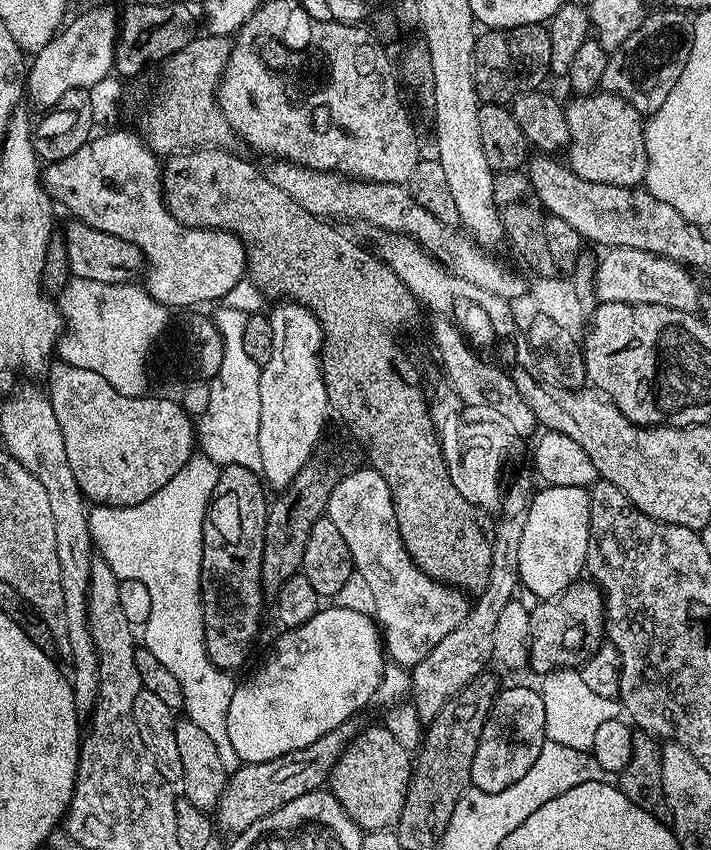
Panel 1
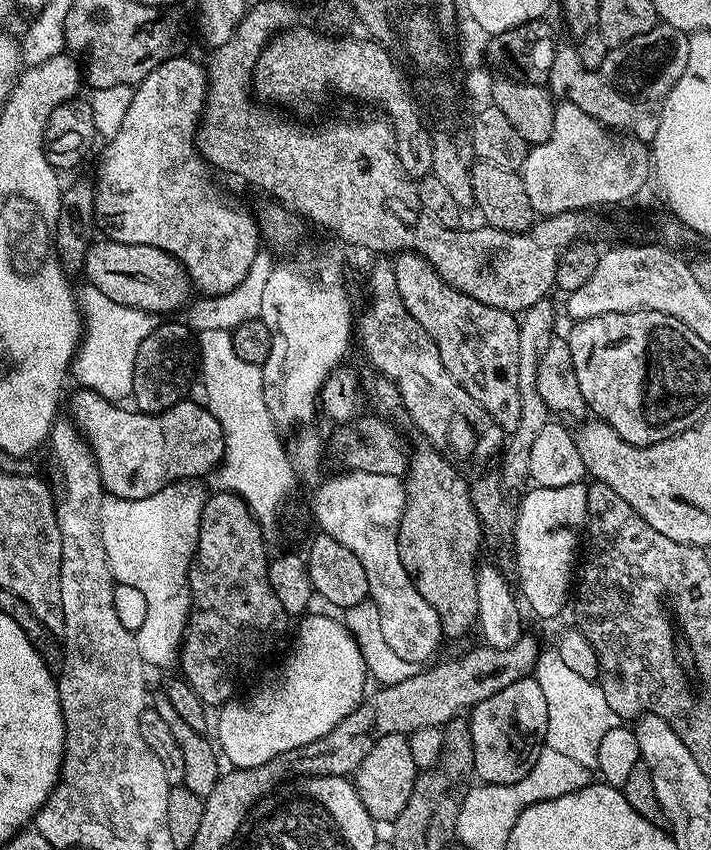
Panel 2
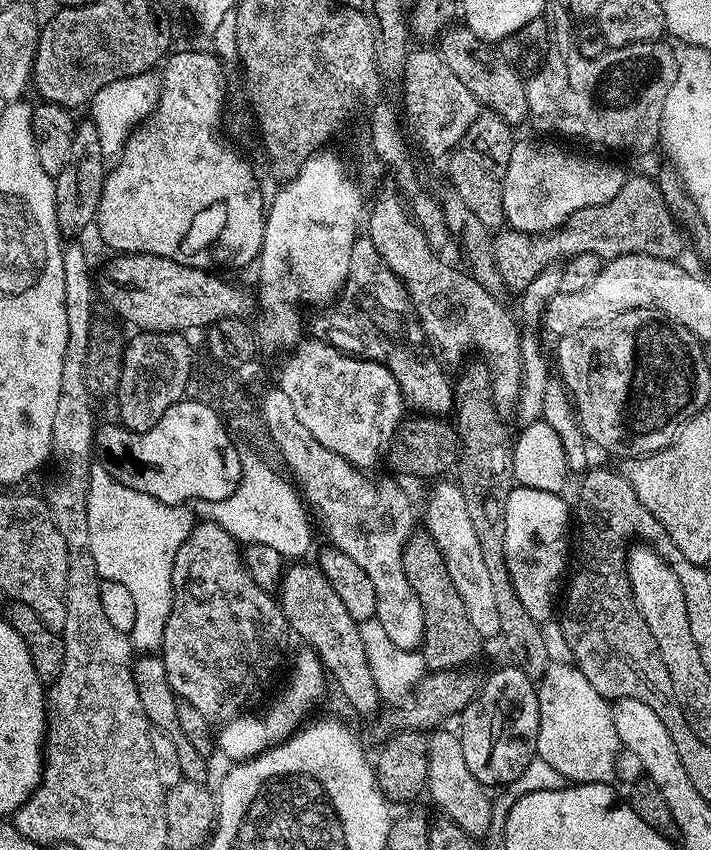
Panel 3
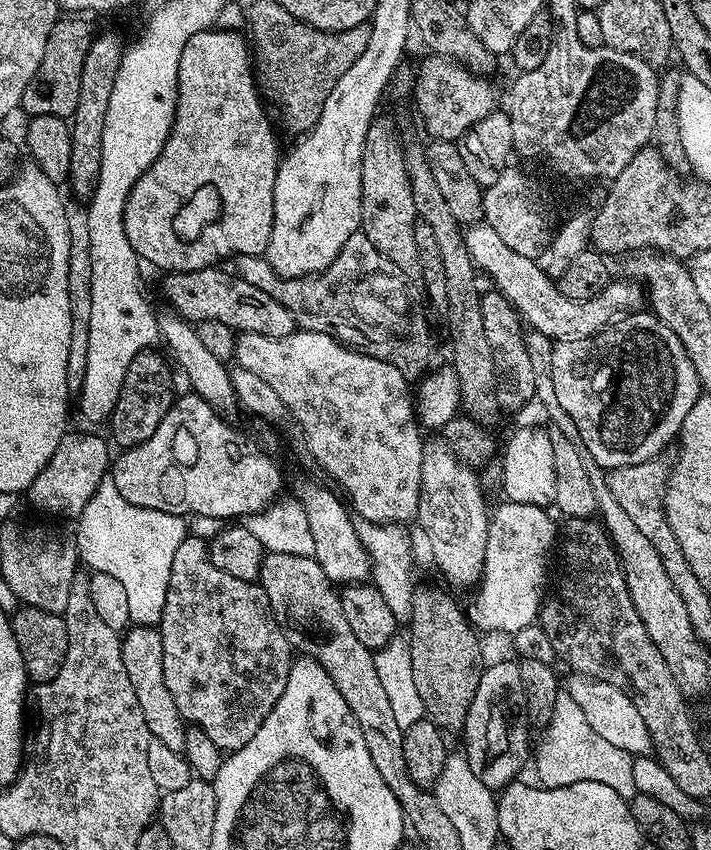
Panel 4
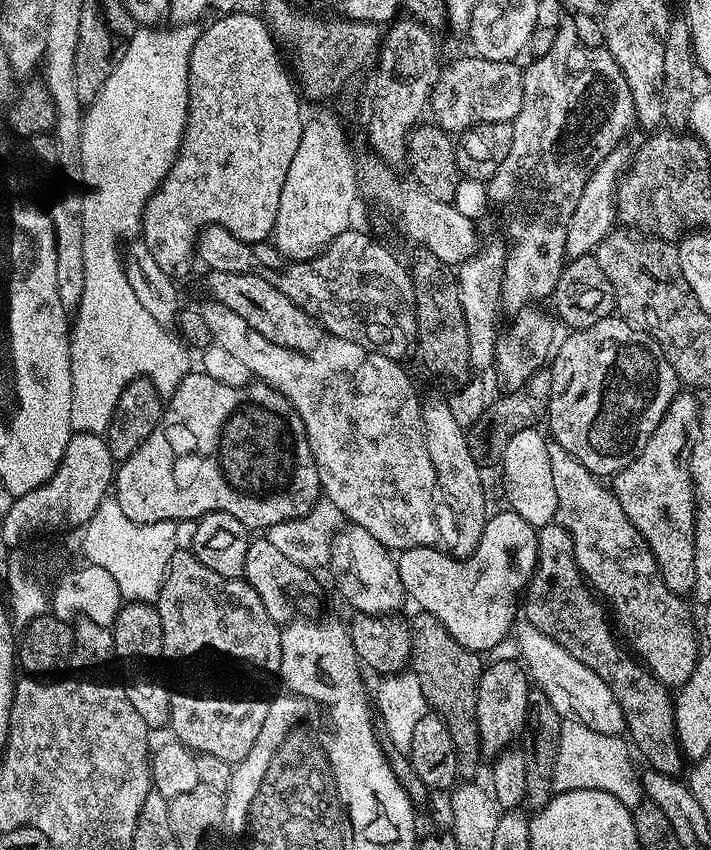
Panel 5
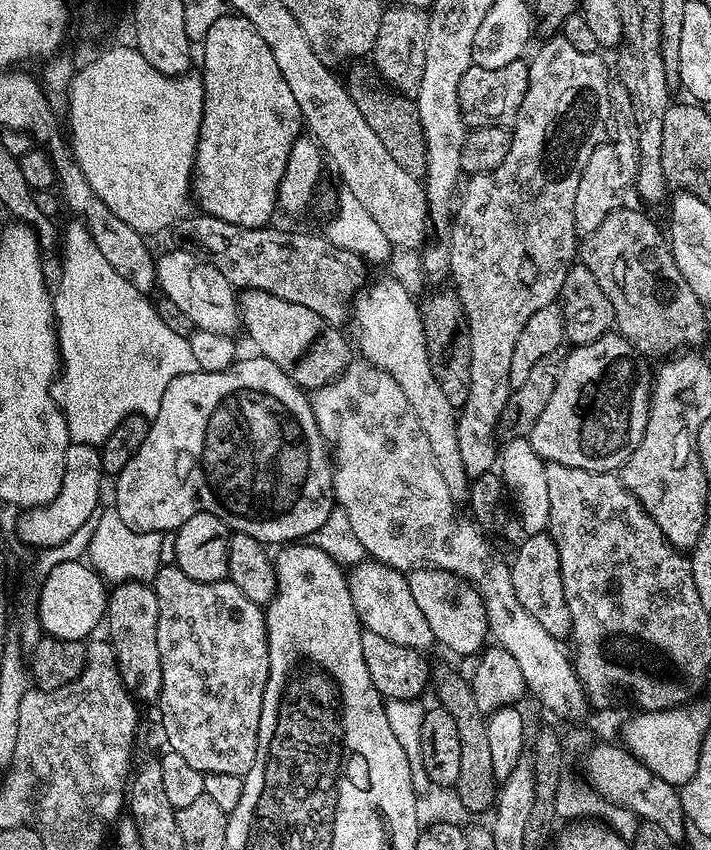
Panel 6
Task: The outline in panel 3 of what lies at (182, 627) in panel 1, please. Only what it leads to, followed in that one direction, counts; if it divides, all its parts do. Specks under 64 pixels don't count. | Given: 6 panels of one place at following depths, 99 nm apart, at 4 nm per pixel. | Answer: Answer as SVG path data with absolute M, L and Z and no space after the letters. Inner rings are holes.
M93 463L88 472L88 497L86 498L86 529L88 549L94 558L96 573L101 581L122 582L126 590L134 598L134 630L130 634L133 649L140 654L152 654L159 649L164 637L166 618L170 618L172 609L172 567L174 558L192 533L194 513L191 507L183 504L167 504L158 502L158 498L150 498L150 494L142 494L138 490L130 490L122 486L104 468L103 463Z

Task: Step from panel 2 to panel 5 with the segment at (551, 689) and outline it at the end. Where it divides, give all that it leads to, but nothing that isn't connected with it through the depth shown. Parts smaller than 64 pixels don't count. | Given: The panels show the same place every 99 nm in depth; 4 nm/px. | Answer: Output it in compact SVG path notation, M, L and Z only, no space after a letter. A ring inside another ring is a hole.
M579 722L561 723L560 741L558 742L558 755L554 762L554 773L552 777L552 788L555 793L569 792L570 790L580 789L596 789L604 790L606 793L612 793L618 798L623 805L630 809L634 809L637 805L643 803L643 789L638 777L634 772L628 748L630 752L630 744L627 739L620 736L607 736L606 734L598 734L592 732L585 724Z

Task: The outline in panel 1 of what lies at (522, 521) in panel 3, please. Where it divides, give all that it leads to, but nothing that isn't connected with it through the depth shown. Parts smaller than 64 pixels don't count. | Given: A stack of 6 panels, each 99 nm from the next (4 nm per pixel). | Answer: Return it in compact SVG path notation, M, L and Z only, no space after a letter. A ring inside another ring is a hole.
M549 484L535 493L522 533L518 570L523 590L537 601L562 594L581 579L588 563L591 505L592 494L587 487Z

